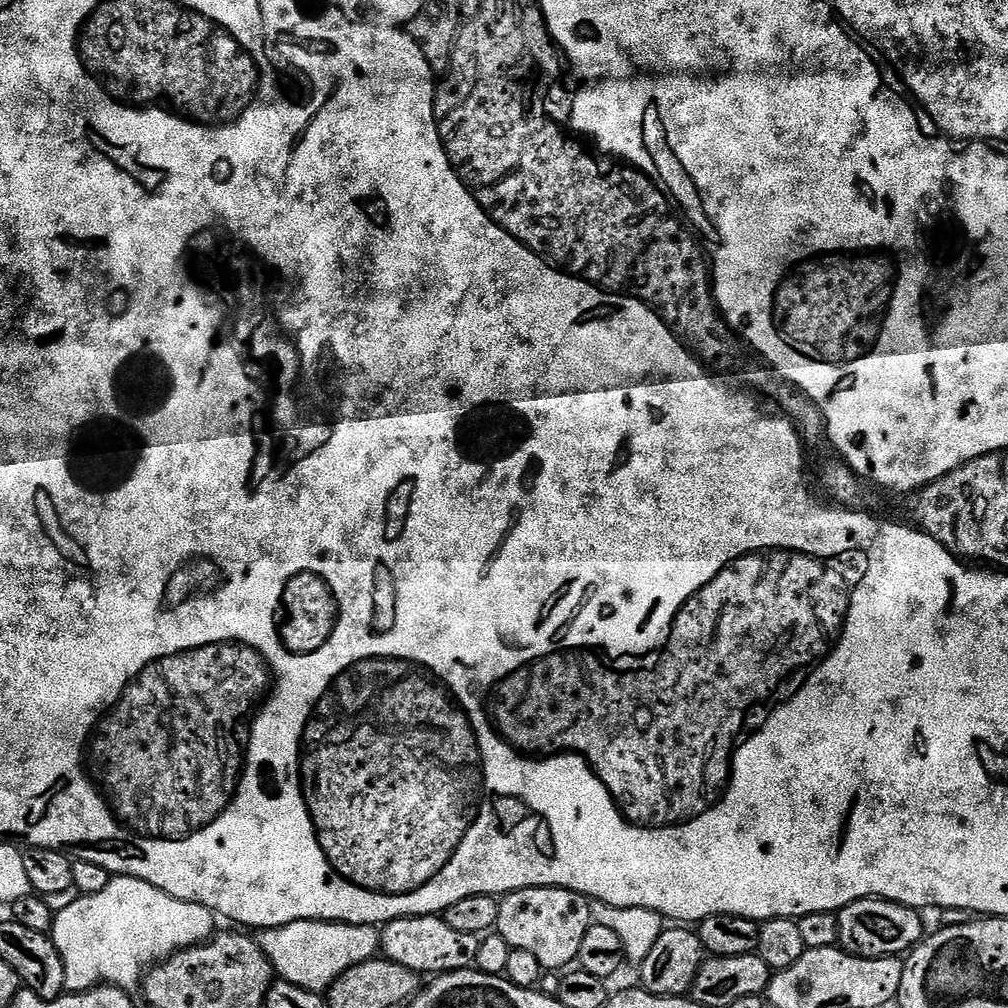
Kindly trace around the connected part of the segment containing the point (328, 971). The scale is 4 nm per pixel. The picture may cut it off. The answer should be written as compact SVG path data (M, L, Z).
M299 920L290 922L286 926L257 931L254 938L271 962L273 973L279 979L318 993L323 993L338 977L346 974L350 966L358 966L358 962L373 959L380 952L380 932L371 924L338 924L330 920Z

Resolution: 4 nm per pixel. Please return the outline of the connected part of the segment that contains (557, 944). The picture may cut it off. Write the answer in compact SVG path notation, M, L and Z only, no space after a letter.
M523 888L500 900L495 931L512 948L534 954L544 969L564 970L577 963L582 938L593 922L592 904L582 894L565 888Z

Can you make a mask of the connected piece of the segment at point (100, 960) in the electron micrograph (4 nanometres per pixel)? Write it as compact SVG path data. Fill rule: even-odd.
M113 875L106 890L89 896L77 895L64 909L55 913L50 933L66 970L65 989L69 993L86 992L101 984L125 990L139 989L149 966L155 966L168 959L175 952L205 943L217 931L217 917L211 908L186 902L150 886L133 876Z

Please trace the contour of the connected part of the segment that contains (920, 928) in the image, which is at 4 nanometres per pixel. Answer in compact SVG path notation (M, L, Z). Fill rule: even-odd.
M855 900L838 913L839 947L851 956L862 958L903 957L925 939L924 920L920 916L923 915L917 909L895 904L892 900Z

